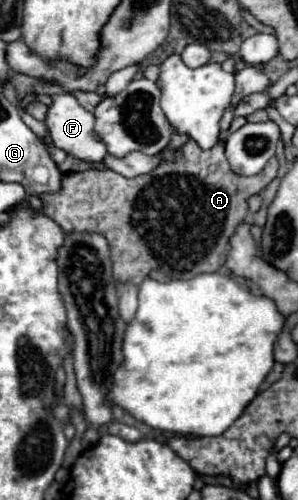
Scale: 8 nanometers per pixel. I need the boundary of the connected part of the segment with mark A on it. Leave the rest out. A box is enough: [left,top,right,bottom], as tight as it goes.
[40,138,278,286]

